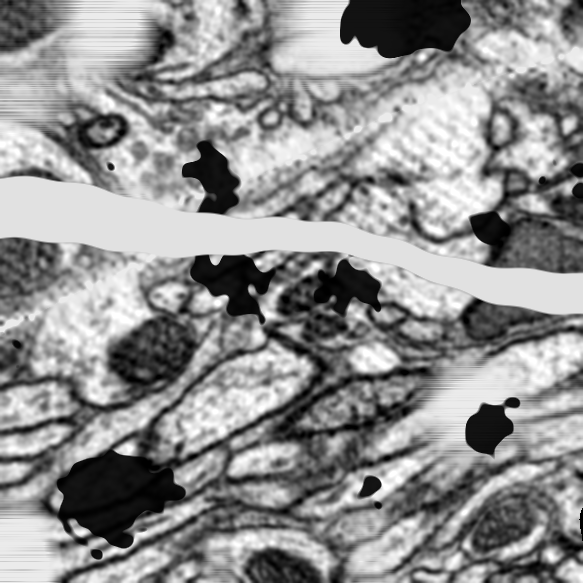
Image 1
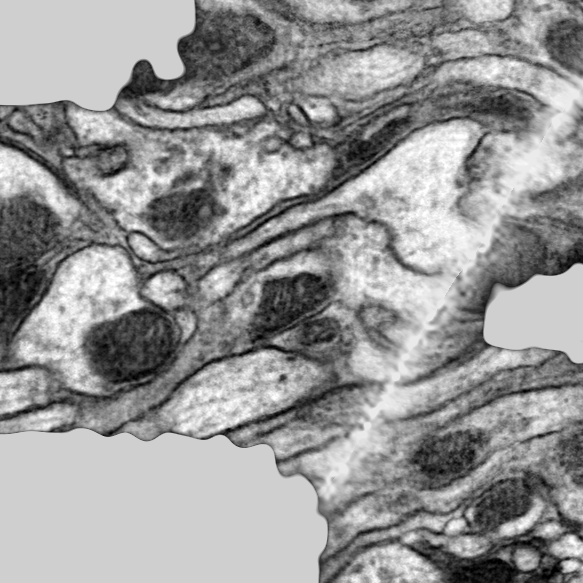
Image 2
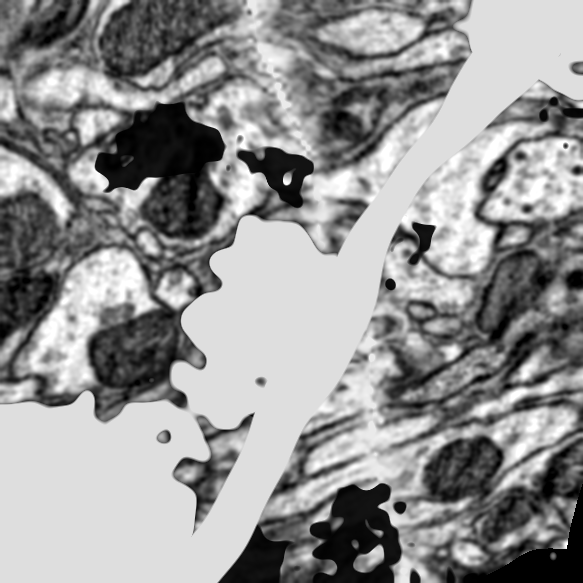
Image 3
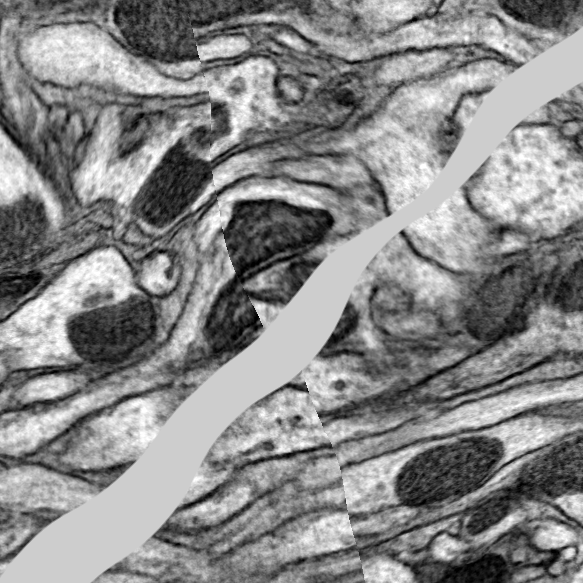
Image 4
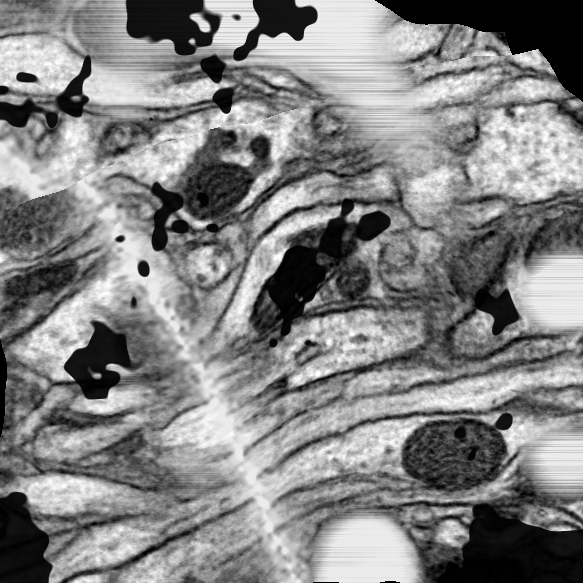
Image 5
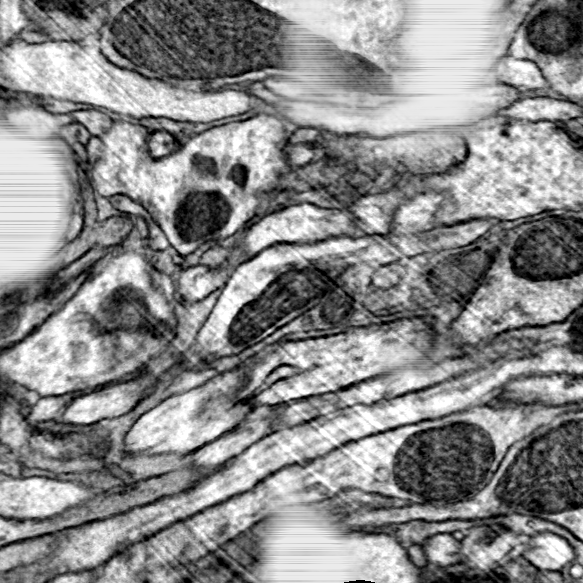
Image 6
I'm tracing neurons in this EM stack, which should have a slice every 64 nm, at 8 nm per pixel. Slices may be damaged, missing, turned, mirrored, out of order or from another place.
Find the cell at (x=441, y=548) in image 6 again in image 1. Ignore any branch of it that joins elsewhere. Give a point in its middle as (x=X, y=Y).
(x=477, y=574)

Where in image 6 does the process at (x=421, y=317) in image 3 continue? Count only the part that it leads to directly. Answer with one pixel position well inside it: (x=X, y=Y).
(x=388, y=276)

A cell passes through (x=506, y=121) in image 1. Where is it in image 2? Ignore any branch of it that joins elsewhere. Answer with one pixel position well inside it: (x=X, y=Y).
(x=478, y=162)

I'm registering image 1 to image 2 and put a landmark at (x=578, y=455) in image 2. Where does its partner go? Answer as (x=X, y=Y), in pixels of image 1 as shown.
(x=577, y=481)

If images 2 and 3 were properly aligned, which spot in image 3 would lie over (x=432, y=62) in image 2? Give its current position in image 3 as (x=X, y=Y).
(x=419, y=31)

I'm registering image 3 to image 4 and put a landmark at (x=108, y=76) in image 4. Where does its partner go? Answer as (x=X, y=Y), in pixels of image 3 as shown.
(x=98, y=101)

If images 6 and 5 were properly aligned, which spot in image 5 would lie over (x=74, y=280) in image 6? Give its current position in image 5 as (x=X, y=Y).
(x=82, y=275)

